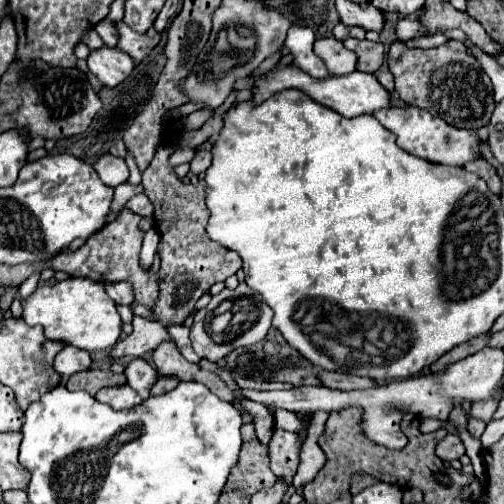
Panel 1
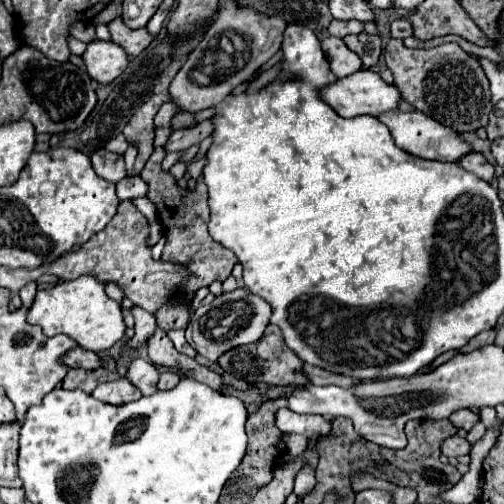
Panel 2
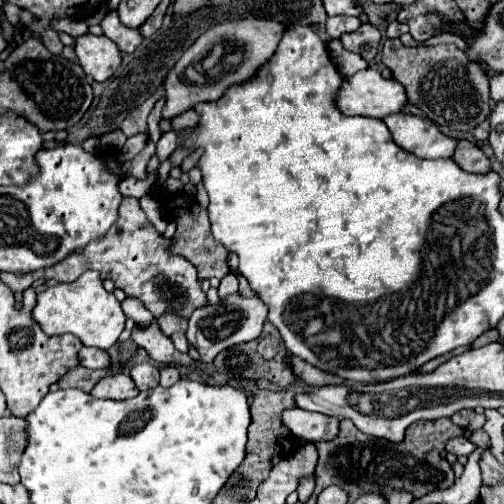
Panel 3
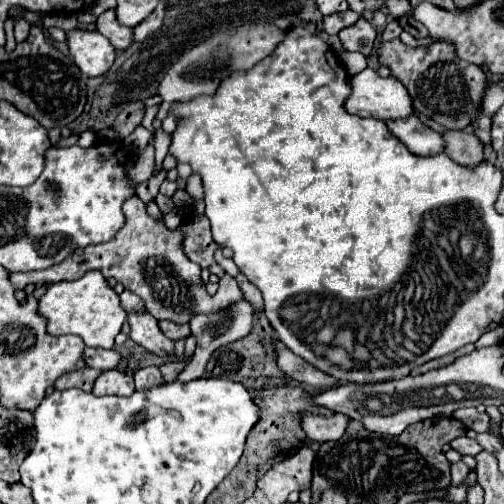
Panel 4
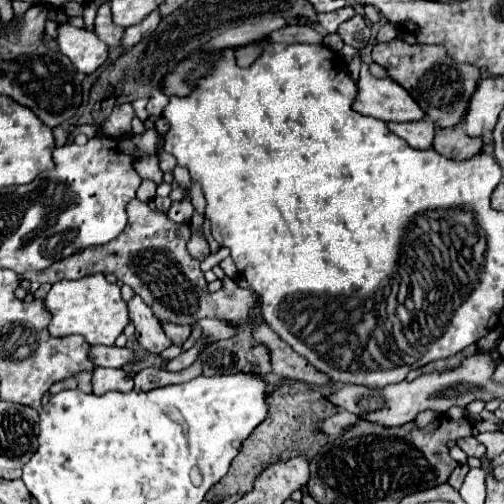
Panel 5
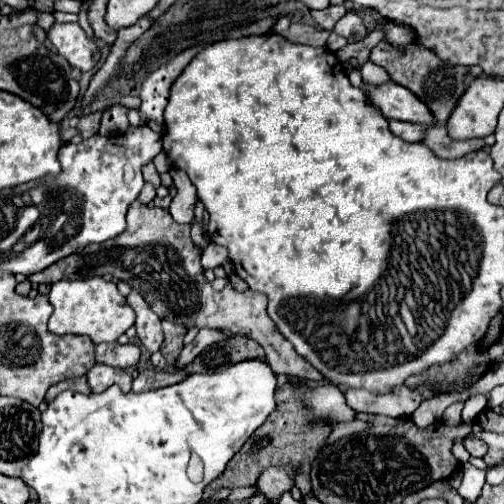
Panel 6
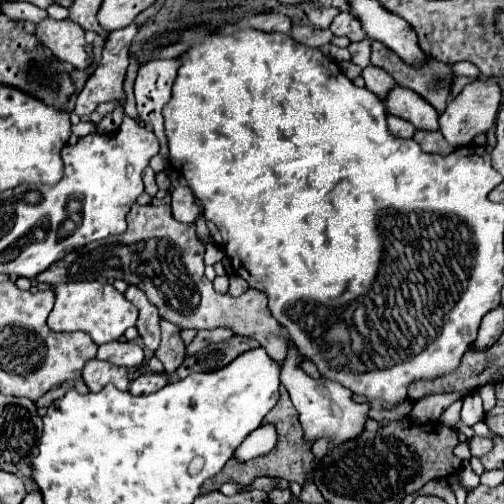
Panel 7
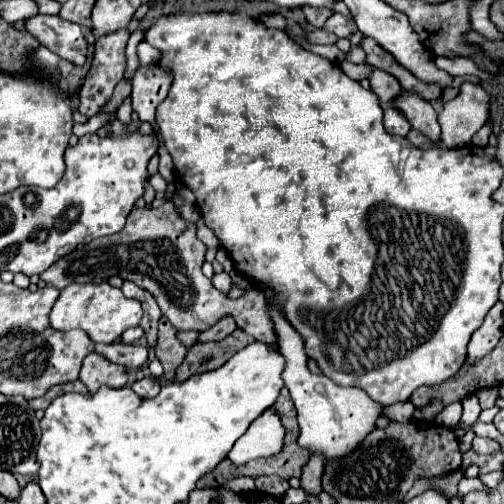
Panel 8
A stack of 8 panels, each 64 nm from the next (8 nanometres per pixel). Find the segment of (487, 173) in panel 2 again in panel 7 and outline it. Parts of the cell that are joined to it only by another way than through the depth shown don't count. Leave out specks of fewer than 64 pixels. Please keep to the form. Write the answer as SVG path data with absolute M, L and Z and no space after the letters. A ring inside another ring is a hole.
M418 130L414 134L414 140L422 146L422 150L426 152L432 152L432 154L452 154L456 148L452 148L440 130L436 132L428 132L428 130Z

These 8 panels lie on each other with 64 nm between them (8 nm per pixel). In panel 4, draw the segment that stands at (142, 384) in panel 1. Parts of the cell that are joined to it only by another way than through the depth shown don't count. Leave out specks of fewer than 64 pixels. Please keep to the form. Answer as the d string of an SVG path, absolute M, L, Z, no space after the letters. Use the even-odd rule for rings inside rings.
M146 366L146 368L136 370L134 380L136 380L136 390L148 390L152 386L162 384L162 376L156 366Z

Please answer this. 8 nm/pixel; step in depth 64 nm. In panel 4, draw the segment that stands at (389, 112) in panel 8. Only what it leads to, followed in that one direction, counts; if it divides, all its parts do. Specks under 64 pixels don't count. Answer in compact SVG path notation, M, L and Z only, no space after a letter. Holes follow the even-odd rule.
M416 116L388 120L386 126L416 156L436 156L436 154L444 152L442 134L438 134L430 126L422 124Z

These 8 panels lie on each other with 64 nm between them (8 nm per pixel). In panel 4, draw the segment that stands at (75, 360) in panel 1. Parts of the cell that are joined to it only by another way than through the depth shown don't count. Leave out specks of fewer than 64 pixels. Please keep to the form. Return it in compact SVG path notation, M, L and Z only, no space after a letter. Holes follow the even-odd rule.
M86 348L84 350L84 362L90 368L98 370L112 370L120 362L120 354L116 350L104 350L104 348Z

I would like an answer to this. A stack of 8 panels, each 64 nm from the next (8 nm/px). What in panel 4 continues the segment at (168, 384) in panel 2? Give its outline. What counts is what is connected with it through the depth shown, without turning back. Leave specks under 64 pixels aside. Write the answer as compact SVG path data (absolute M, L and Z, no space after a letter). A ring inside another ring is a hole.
M186 360L168 362L168 364L160 366L160 372L164 374L164 382L174 382L178 378L178 374L184 370L184 366L186 366Z

